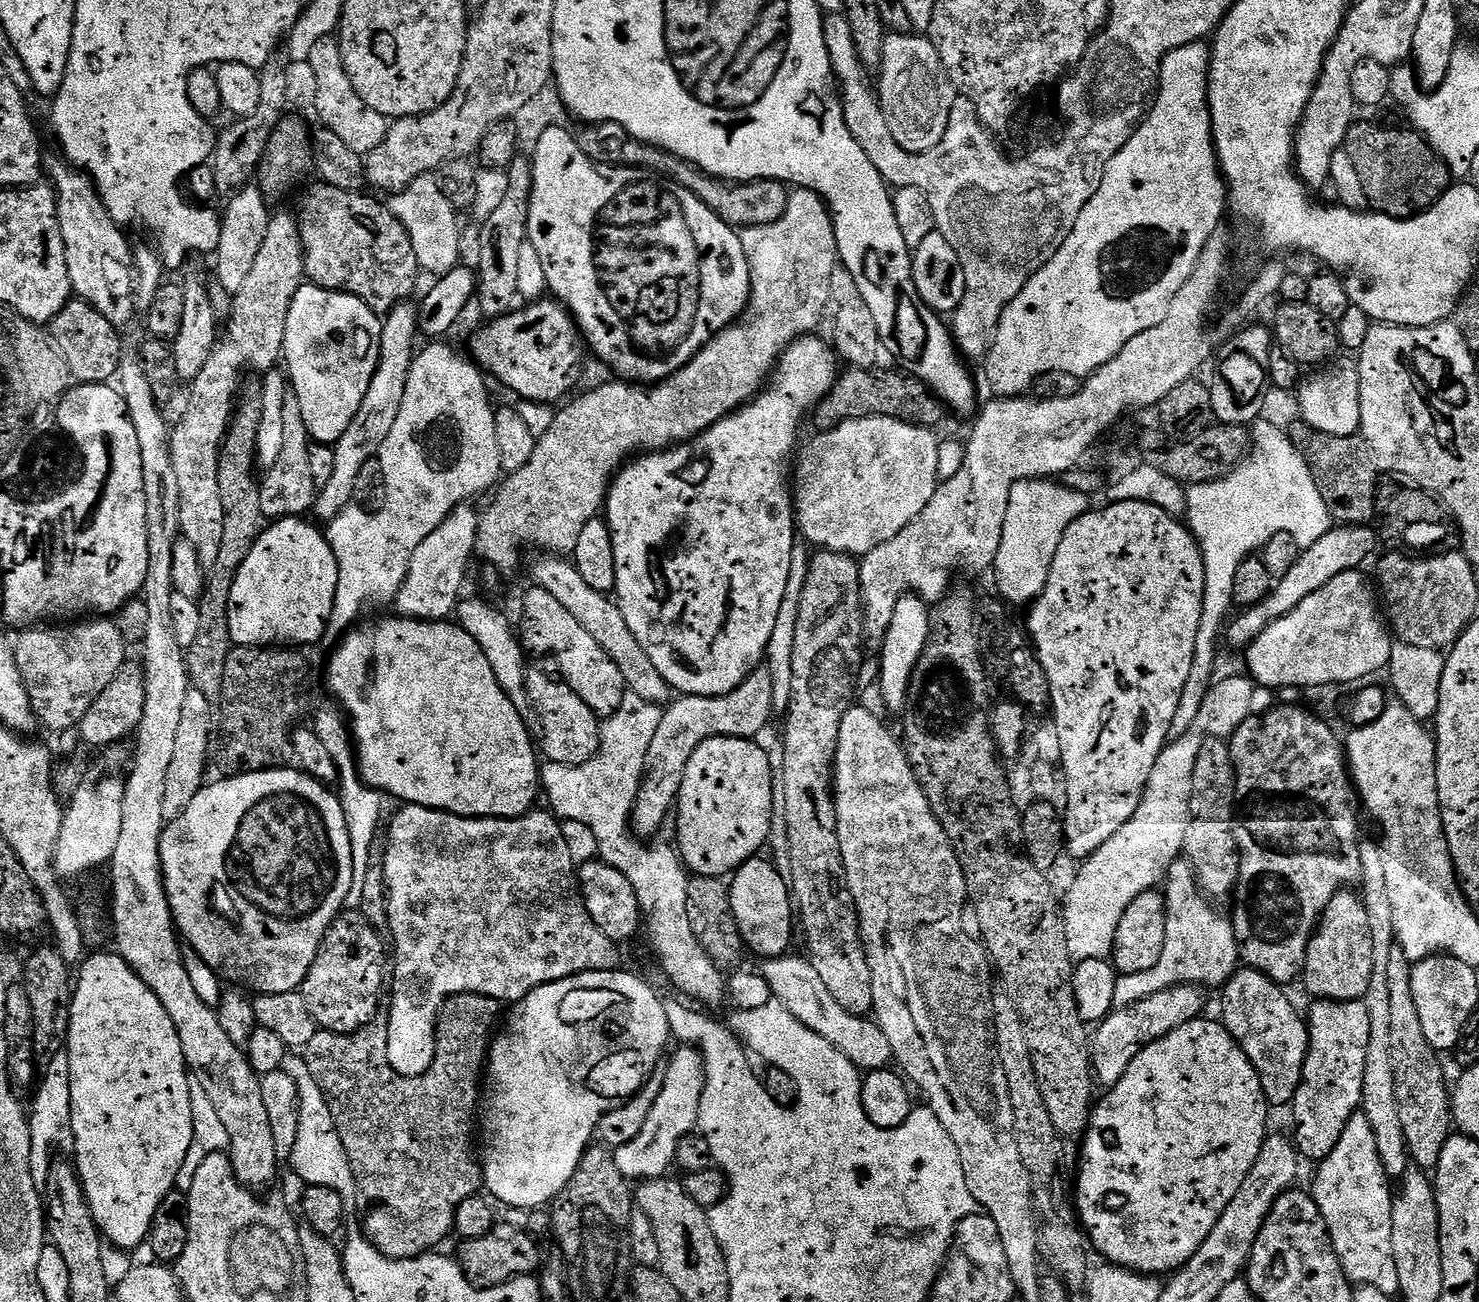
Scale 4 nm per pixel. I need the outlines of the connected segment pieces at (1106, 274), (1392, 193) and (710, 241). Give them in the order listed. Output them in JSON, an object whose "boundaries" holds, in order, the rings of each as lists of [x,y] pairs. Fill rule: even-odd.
{"boundaries":[[[[1197,42],[1187,44],[1178,50],[1169,52],[1164,57],[1164,63],[1160,65],[1158,77],[1158,91],[1154,96],[1154,103],[1150,111],[1145,115],[1142,123],[1133,132],[1132,137],[1125,142],[1120,150],[1114,154],[1114,158],[1104,168],[1104,177],[1094,194],[1094,198],[1082,210],[1074,230],[1066,238],[1066,242],[1050,258],[1050,262],[1042,265],[1033,276],[1028,279],[1026,285],[1014,298],[1014,302],[1008,304],[1004,316],[1000,319],[1000,326],[996,330],[995,337],[989,347],[986,357],[988,363],[988,380],[997,397],[1020,398],[1024,392],[1039,376],[1047,372],[1084,372],[1091,374],[1097,372],[1106,362],[1110,362],[1120,353],[1122,346],[1130,342],[1138,334],[1146,330],[1156,328],[1162,318],[1166,318],[1166,310],[1170,310],[1170,302],[1174,302],[1174,294],[1182,290],[1186,278],[1194,270],[1198,258],[1202,254],[1205,242],[1217,231],[1220,224],[1220,215],[1226,212],[1226,184],[1218,171],[1216,158],[1216,146],[1212,142],[1212,115],[1208,112],[1208,70],[1210,67],[1210,48],[1207,43]]],[[[1356,122],[1349,130],[1346,141],[1346,151],[1351,162],[1354,162],[1358,177],[1361,178],[1369,205],[1377,213],[1390,216],[1394,220],[1411,220],[1414,216],[1427,213],[1450,187],[1450,169],[1444,163],[1444,159],[1432,149],[1432,145],[1419,132],[1405,128],[1383,128],[1380,124]]],[[[683,193],[682,207],[696,248],[700,251],[700,305],[691,335],[707,337],[739,321],[736,319],[743,314],[744,307],[749,307],[753,281],[749,253],[740,240],[740,232],[719,213],[712,212],[694,193]]]]}

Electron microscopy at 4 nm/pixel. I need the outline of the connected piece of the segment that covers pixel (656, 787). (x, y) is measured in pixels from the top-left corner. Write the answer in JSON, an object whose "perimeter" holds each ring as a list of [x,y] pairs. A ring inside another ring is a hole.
{"perimeter":[[[757,670],[748,676],[733,692],[725,696],[686,696],[681,695],[673,699],[671,704],[663,711],[660,717],[660,725],[654,734],[654,742],[650,742],[650,750],[646,754],[646,767],[644,778],[640,782],[640,789],[636,795],[636,807],[632,809],[631,827],[635,835],[640,838],[652,836],[664,823],[675,809],[676,802],[682,786],[682,778],[686,774],[686,766],[698,750],[702,742],[706,742],[715,736],[733,736],[739,740],[752,740],[763,727],[770,724],[774,716],[772,699],[774,698],[774,686],[772,674],[768,670]]]}

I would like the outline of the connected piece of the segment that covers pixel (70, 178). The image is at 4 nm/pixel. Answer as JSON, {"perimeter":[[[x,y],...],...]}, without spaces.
{"perimeter":[[[56,164],[53,168],[51,165],[50,179],[56,190],[56,205],[66,246],[66,266],[70,270],[73,293],[101,312],[113,326],[121,326],[136,312],[136,300],[132,295],[137,295],[138,284],[134,279],[133,249],[128,249],[125,229],[112,219],[89,177],[64,164]]]}

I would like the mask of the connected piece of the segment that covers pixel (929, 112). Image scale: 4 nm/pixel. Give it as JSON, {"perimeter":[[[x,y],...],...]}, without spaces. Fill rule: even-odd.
{"perimeter":[[[885,35],[878,65],[879,72],[878,99],[894,142],[898,142],[904,152],[913,154],[934,150],[934,146],[938,146],[938,142],[942,142],[946,134],[952,100],[944,89],[945,73],[930,55],[929,41],[919,40],[916,36]]]}

